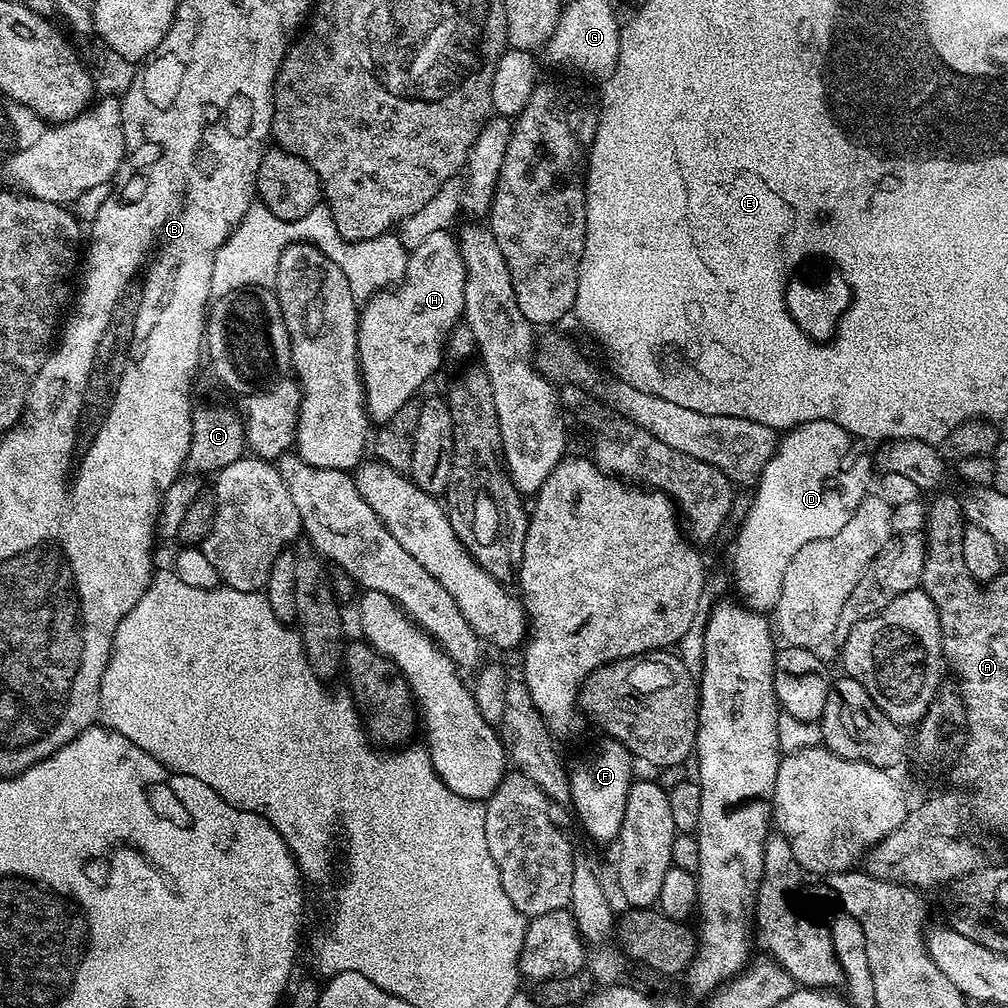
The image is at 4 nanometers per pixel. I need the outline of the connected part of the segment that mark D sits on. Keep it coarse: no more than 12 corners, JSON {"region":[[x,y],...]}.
{"region":[[832,420],[777,443],[734,550],[773,611],[794,554],[838,534],[874,462]]}

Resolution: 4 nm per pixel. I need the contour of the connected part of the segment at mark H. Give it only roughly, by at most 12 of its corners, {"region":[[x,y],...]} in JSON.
{"region":[[445,230],[359,309],[368,418],[393,418],[445,363],[466,266]]}

